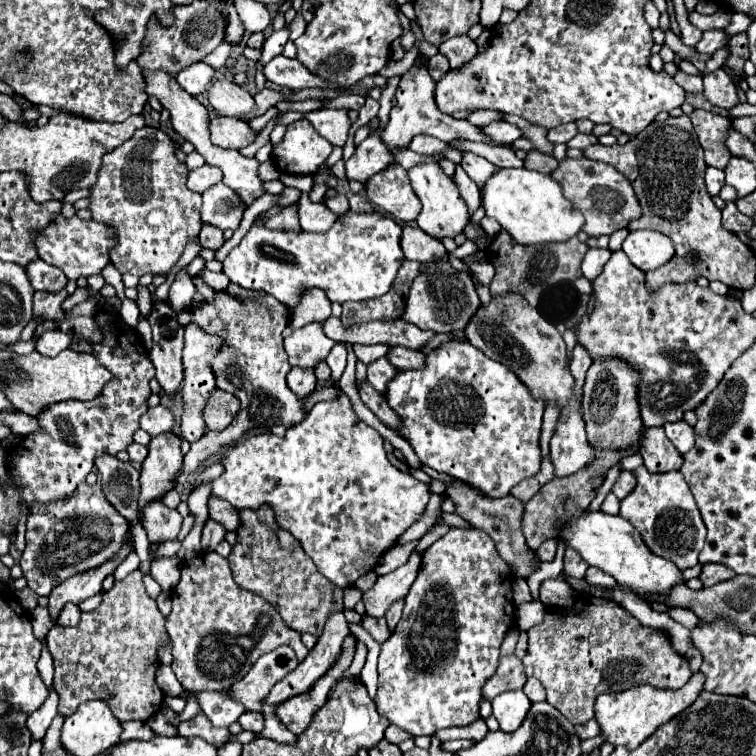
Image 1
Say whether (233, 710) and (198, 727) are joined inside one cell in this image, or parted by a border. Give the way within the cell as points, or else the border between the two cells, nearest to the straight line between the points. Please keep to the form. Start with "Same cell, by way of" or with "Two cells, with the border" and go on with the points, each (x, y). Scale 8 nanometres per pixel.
Two cells, with the border (202, 712), (206, 717), (208, 717), (208, 719), (212, 722), (212, 725), (214, 725), (214, 727), (228, 728)

